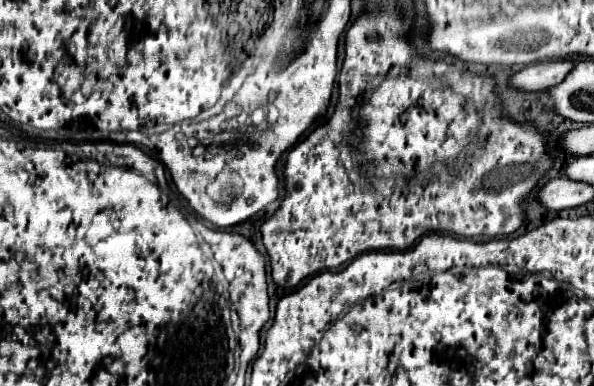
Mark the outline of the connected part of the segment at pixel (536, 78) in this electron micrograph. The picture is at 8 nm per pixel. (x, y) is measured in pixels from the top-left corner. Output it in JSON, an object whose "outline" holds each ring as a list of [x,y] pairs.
{"outline":[[[546,61],[528,65],[516,75],[512,75],[512,85],[524,91],[544,91],[564,81],[568,71],[572,71],[574,61]]]}

